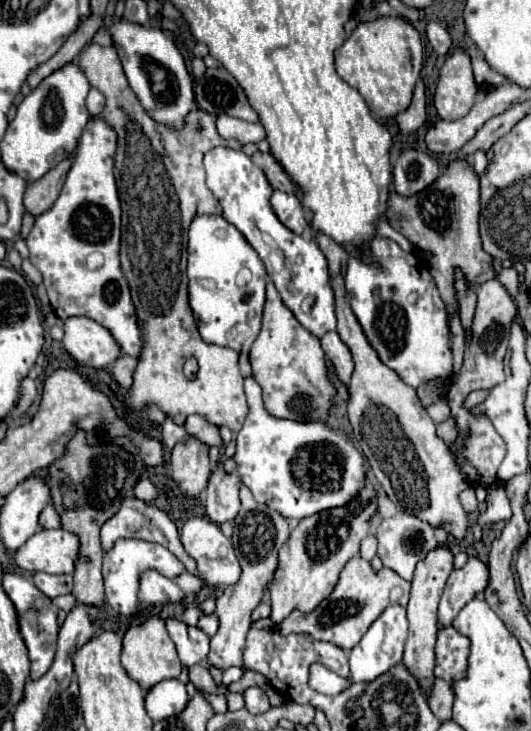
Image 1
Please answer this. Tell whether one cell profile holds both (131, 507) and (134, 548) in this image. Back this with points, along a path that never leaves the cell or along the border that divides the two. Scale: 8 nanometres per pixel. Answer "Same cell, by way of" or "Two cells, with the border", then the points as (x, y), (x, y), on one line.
Two cells, with the border (105, 552), (110, 551), (116, 544), (116, 541), (123, 538), (159, 543), (174, 553), (184, 564), (187, 572)

